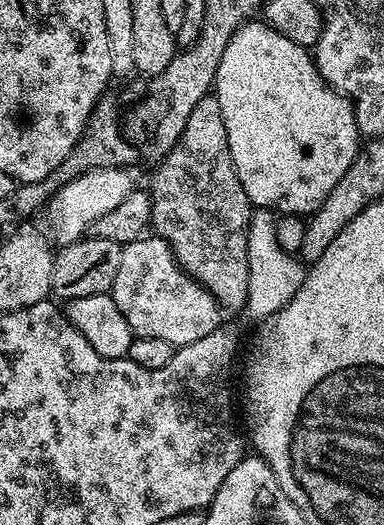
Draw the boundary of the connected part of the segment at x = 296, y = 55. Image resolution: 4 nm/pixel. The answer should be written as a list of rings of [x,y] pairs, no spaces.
[[[246,21],[227,41],[227,49],[223,49],[215,94],[219,109],[223,109],[231,161],[250,204],[274,213],[282,211],[285,217],[308,217],[319,210],[323,201],[327,201],[327,193],[339,185],[339,177],[351,169],[359,150],[359,132],[353,104],[326,83],[314,56],[268,23]]]

